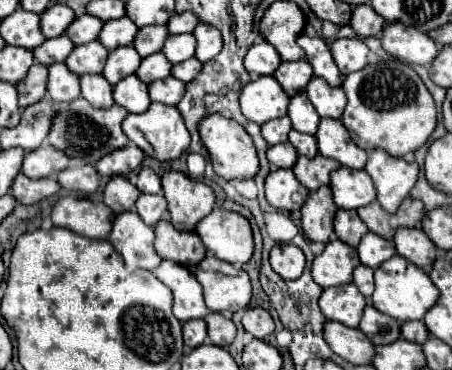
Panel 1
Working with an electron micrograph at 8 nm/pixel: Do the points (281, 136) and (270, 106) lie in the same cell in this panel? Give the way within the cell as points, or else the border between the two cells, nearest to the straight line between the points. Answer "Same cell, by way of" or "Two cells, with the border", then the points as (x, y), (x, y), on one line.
Two cells, with the border (261, 125), (265, 124), (266, 122), (269, 122), (270, 120), (276, 118), (283, 118), (287, 115)

